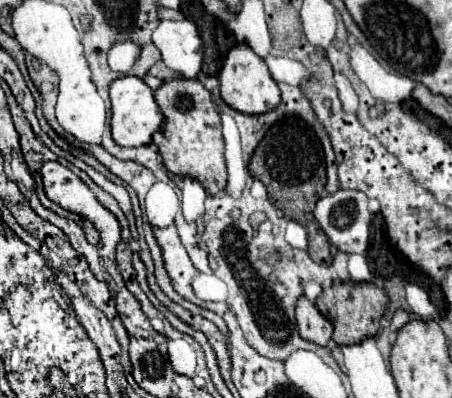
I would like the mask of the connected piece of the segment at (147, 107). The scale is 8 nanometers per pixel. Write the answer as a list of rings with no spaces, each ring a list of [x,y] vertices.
[[[122,76],[110,84],[110,102],[112,102],[112,116],[110,128],[112,138],[120,146],[142,146],[150,144],[152,134],[160,128],[164,116],[154,100],[152,88],[138,76]]]

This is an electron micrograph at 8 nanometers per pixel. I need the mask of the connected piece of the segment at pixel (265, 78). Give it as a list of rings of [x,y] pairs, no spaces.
[[[238,44],[228,52],[220,70],[220,96],[228,106],[244,114],[264,114],[280,104],[278,84],[272,80],[264,58],[254,54],[248,44]]]

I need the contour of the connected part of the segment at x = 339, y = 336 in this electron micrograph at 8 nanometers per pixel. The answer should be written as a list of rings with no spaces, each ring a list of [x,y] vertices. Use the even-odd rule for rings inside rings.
[[[336,282],[324,288],[316,298],[318,310],[334,324],[332,338],[340,346],[356,344],[362,338],[376,334],[380,330],[380,318],[386,310],[386,304],[388,304],[386,292],[370,282]]]

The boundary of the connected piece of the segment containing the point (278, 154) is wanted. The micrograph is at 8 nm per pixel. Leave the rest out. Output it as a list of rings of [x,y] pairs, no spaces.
[[[280,118],[270,126],[268,134],[254,150],[248,170],[254,178],[264,182],[264,186],[268,188],[268,198],[284,212],[286,218],[306,226],[310,258],[318,264],[330,264],[332,252],[328,236],[324,234],[324,230],[320,230],[320,224],[312,214],[314,204],[326,194],[324,148],[316,130],[312,130],[312,126],[304,126],[304,122],[296,122],[296,118]]]

